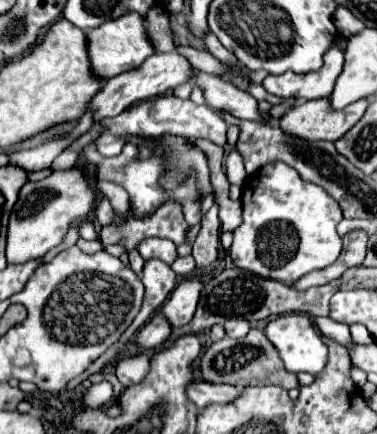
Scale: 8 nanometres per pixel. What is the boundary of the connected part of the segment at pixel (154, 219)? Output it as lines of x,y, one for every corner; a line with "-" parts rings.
169,200
169,202
161,204
149,216
139,218
133,214
131,208
125,218
115,214
115,224
103,226
99,240
103,242
103,246
119,244
127,252
131,252
145,238
151,238
151,236
167,238
179,246
179,244
187,242
187,230
189,230
189,224
185,222
181,204
175,200

